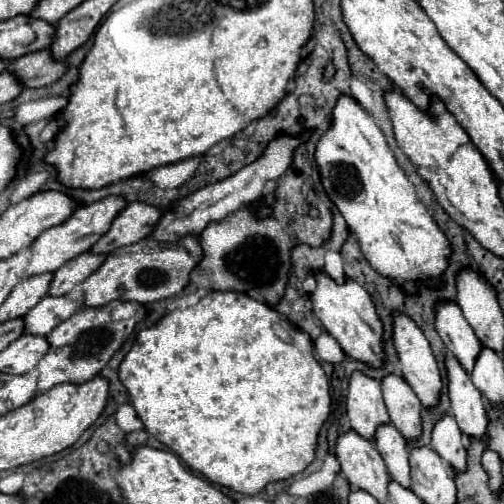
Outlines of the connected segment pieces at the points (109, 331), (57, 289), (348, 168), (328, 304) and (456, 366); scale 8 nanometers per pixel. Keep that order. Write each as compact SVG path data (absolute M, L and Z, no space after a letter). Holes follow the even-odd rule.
M113 301L99 309L81 309L75 315L71 315L67 321L59 323L45 339L49 343L49 351L43 355L43 359L27 371L29 377L37 379L37 393L45 393L51 387L59 383L75 383L81 385L89 379L93 379L111 359L115 351L129 339L135 325L145 317L145 307L139 303L121 303ZM117 307L117 313L115 313Z
M81 253L73 257L69 263L59 267L53 273L51 285L49 285L49 295L61 297L67 295L77 283L87 279L99 265L103 263L103 255L93 255L93 253Z
M349 95L337 99L331 127L317 141L315 161L327 197L355 231L361 251L375 271L401 283L405 291L418 291L425 279L431 282L423 285L443 285L440 277L447 267L449 241L427 207L417 201L413 183L397 165L373 117Z
M315 271L317 287L309 295L313 313L321 321L321 325L339 341L341 349L353 357L359 359L371 367L379 367L385 359L381 337L383 337L383 325L379 321L379 315L375 311L375 305L369 297L369 293L353 279L345 279L345 283L335 283L325 271Z
M445 357L447 367L447 391L451 399L451 413L465 435L483 437L487 431L487 403L483 395L473 387L469 373L455 357Z

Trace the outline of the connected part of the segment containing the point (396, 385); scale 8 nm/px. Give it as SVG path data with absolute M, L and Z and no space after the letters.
M389 373L381 381L383 399L391 417L391 423L403 433L405 439L415 439L421 435L421 403L409 383L397 375Z

